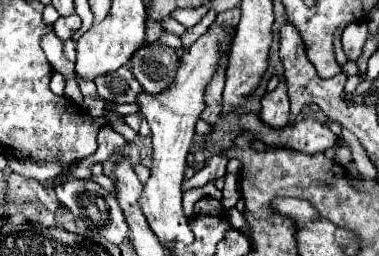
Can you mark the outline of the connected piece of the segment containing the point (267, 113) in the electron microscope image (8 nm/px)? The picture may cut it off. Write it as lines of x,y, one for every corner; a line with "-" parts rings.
281,78
279,86
273,92
267,92
261,100
261,118
265,124
275,126
275,128
283,128
287,126
289,120
289,96
287,96
287,82
285,78

